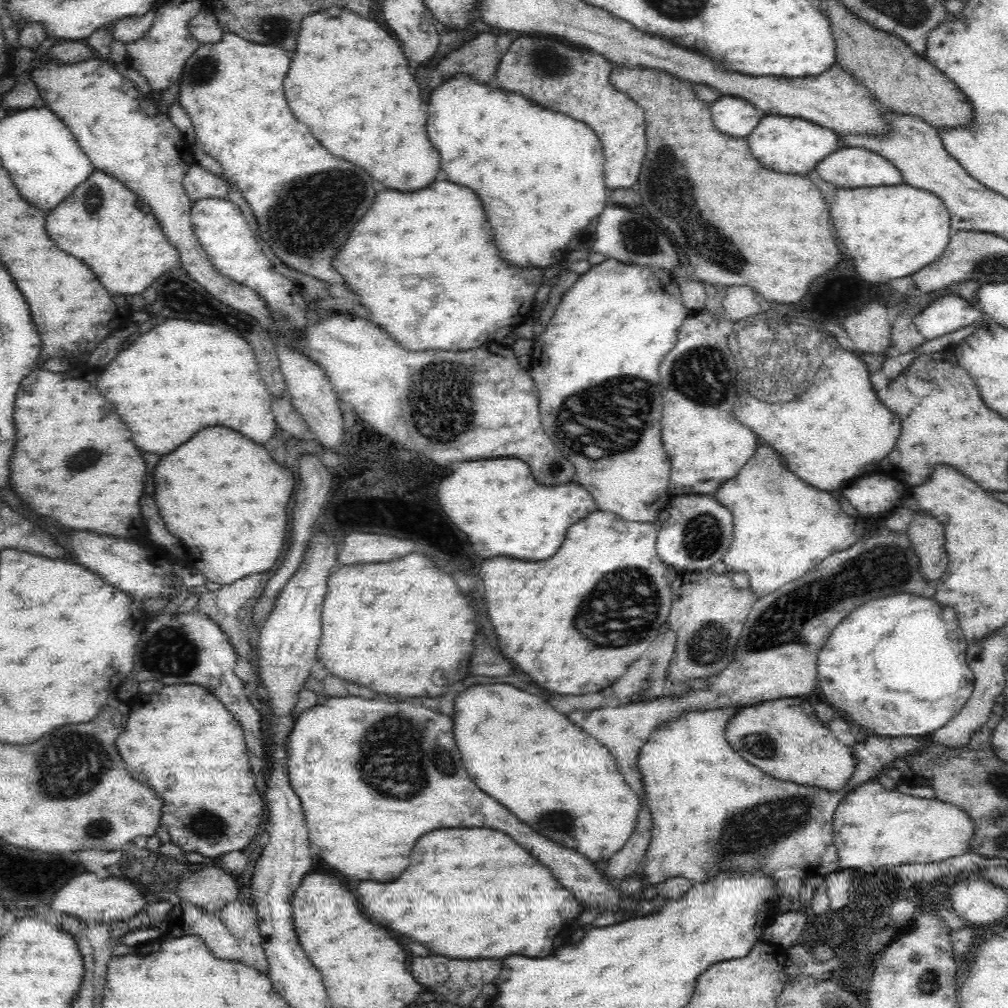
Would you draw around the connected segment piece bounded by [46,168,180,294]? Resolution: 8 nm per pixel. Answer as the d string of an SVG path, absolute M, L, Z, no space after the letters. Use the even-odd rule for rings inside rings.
M97 168L92 170L92 174L84 182L80 182L72 189L58 206L52 208L47 216L48 236L64 252L84 260L110 294L140 294L160 274L169 272L180 261L178 249L164 235L162 225L154 217L154 212L145 208L139 198L115 176L110 176Z

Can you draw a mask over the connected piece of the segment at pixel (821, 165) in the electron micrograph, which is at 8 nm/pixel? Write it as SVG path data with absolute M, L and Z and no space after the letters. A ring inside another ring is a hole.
M840 146L832 154L822 158L815 166L814 173L824 181L830 182L837 189L858 189L868 186L896 186L902 183L902 175L894 164L874 151L858 147Z

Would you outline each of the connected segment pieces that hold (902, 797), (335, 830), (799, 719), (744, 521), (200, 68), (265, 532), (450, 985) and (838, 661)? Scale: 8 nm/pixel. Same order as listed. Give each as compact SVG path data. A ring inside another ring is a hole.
M866 780L854 790L846 793L837 806L833 820L833 839L837 846L839 870L850 870L857 874L872 874L874 870L896 868L902 864L940 863L947 858L971 852L974 823L958 806L938 799L928 799L900 793L896 788L886 790L878 780Z
M330 698L324 706L314 706L310 710L305 710L297 716L296 721L288 734L288 740L286 740L287 756L286 767L288 768L287 776L290 776L289 783L292 784L294 792L298 794L300 802L302 802L302 812L304 812L304 820L306 820L306 826L308 826L308 834L310 834L310 842L312 846L318 848L318 854L320 858L324 858L324 862L328 866L332 866L334 870L338 870L340 874L344 876L350 876L350 878L356 878L356 880L374 880L374 882L390 882L394 878L398 878L402 874L402 870L406 870L408 866L408 856L410 856L410 850L414 846L414 842L430 832L430 830L436 830L436 828L472 828L472 826L486 826L486 828L496 828L496 830L502 830L506 832L510 838L514 838L522 848L530 850L530 854L534 854L544 866L548 866L554 874L554 878L566 888L570 890L576 900L584 906L584 908L590 908L590 911L598 911L600 913L607 911L616 912L620 911L619 904L624 898L618 884L609 882L607 876L602 871L599 871L595 863L589 858L580 856L578 852L574 850L566 850L550 840L546 840L544 836L540 834L534 834L532 828L528 828L526 824L522 824L520 820L516 820L514 814L510 814L502 804L498 804L494 798L490 798L488 794L484 794L482 790L478 790L478 786L468 778L464 766L462 766L462 760L460 760L460 752L454 744L454 734L452 734L452 722L448 716L433 712L422 705L416 704L388 704L388 702L380 702L380 700L362 700L362 698Z
M780 698L744 707L726 727L726 740L746 762L780 781L813 786L828 793L841 791L857 765L853 748L836 739L808 702ZM808 708L808 712L804 710Z
M760 443L754 456L742 467L742 470L715 492L715 499L730 510L734 519L733 541L721 560L726 566L726 574L732 575L735 572L748 574L750 590L758 598L778 590L786 582L792 582L792 580L804 576L806 570L816 568L830 554L850 548L854 542L858 542L860 538L864 537L864 532L869 528L866 519L862 519L864 520L862 522L860 516L850 518L828 492L822 492L822 490L802 482L786 468L772 447L766 448L766 444Z
M224 33L220 42L198 47L186 60L179 85L179 103L190 115L202 149L220 163L252 208L262 240L288 266L326 284L346 286L346 280L332 268L336 252L342 248L354 226L370 210L376 192L374 180L358 166L328 154L290 112L282 82L290 66L290 56L278 46L264 46Z
M206 428L190 438L186 444L182 444L178 450L160 456L160 464L154 470L154 482L156 504L160 508L160 516L166 522L166 528L188 548L190 558L206 562L206 568L200 572L208 578L208 582L232 584L244 576L266 572L278 562L288 532L284 506L288 506L292 498L294 476L288 468L276 464L262 444L256 444L230 428Z
M414 956L410 960L410 972L416 976L416 982L422 989L432 992L436 1003L452 1003L468 1006L472 1003L481 990L500 974L500 960L450 960L445 956Z
M914 594L872 600L856 608L830 634L818 656L820 690L830 706L848 712L861 728L868 728L864 733L892 738L924 737L944 727L972 697L975 676L966 658L966 644L952 608Z

